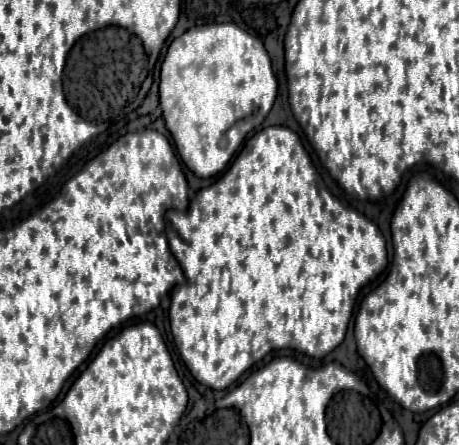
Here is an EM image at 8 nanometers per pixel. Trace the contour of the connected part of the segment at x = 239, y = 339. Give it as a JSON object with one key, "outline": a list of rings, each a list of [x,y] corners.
{"outline":[[[265,127],[259,133],[255,133],[239,151],[231,167],[209,187],[201,189],[190,200],[187,211],[169,209],[165,213],[167,219],[167,241],[177,257],[183,273],[185,273],[185,285],[175,287],[171,293],[171,307],[169,307],[169,323],[173,341],[179,347],[179,353],[191,371],[191,375],[213,389],[227,389],[231,387],[247,369],[251,369],[257,361],[261,361],[269,351],[273,349],[295,349],[309,357],[325,357],[329,351],[333,351],[345,337],[353,305],[357,299],[357,293],[361,287],[365,287],[369,281],[373,281],[377,275],[381,275],[387,267],[387,249],[385,239],[375,223],[371,223],[365,215],[361,215],[357,209],[343,205],[323,183],[321,175],[313,167],[299,135],[287,127]]]}

